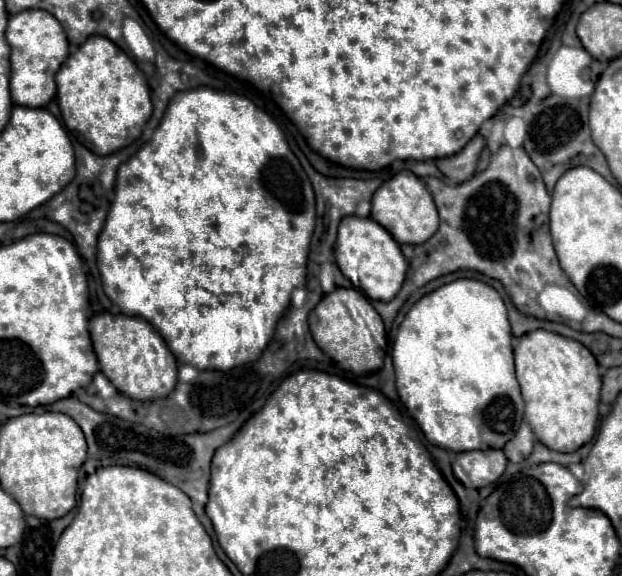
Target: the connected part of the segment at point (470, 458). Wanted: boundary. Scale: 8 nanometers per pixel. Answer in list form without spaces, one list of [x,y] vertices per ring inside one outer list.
[[[501,449],[463,451],[457,455],[452,469],[455,477],[466,487],[481,489],[495,483],[507,467],[507,457]]]

